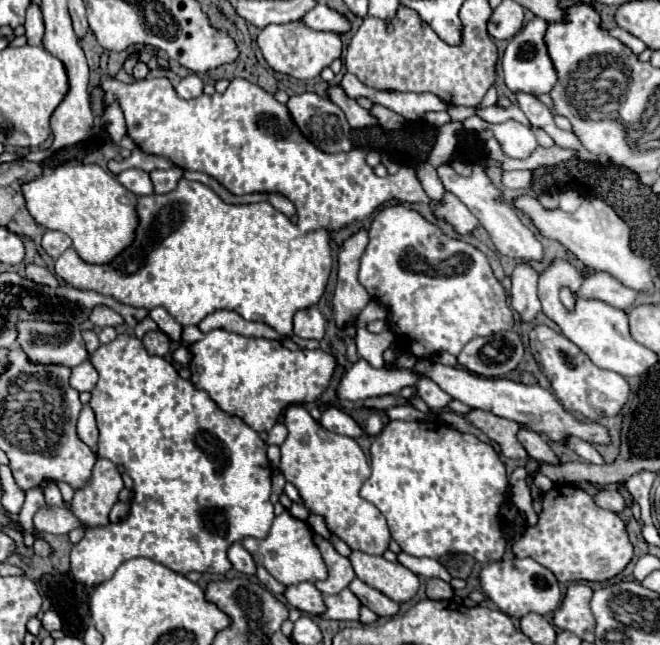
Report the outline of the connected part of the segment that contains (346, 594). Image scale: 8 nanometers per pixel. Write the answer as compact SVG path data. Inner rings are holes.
M344 588L342 592L334 594L334 596L322 596L324 598L324 614L322 618L326 620L358 620L360 618L360 600L348 590Z

